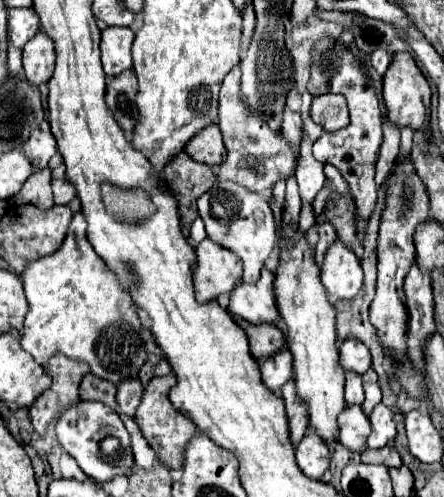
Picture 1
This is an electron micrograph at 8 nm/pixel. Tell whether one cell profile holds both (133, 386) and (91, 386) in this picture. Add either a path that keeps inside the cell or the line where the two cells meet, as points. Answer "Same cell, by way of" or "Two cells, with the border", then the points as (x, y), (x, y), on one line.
Two cells, with the border (117, 385), (117, 392), (115, 397), (119, 406), (118, 411)

